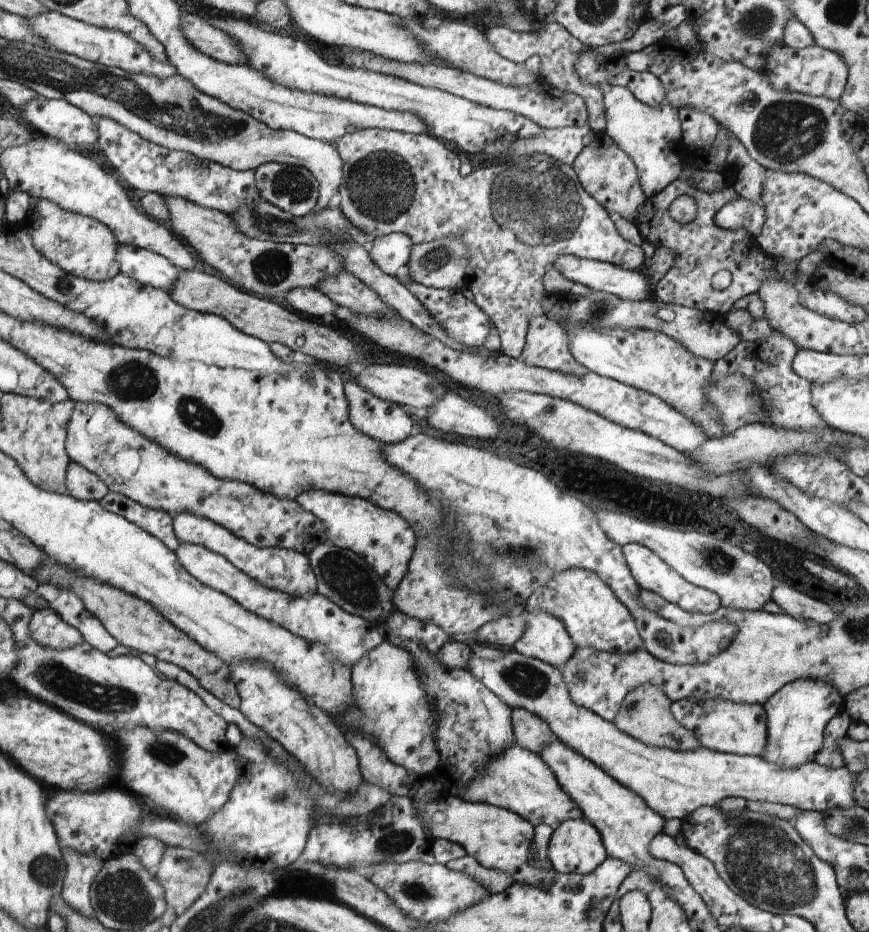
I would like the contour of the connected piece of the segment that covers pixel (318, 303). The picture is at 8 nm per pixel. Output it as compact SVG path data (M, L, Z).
M312 287L294 288L286 295L288 308L294 312L300 312L302 316L312 316L313 319L321 319L326 314L334 314L337 304L334 304L327 294Z

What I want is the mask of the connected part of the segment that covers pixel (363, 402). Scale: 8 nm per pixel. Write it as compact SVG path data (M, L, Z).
M356 382L346 383L346 395L351 423L384 445L402 442L417 430L417 421L400 404L378 398Z

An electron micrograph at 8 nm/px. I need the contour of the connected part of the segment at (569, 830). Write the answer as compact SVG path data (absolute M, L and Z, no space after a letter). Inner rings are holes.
M586 819L567 820L553 829L547 857L557 873L587 875L608 858L599 829Z

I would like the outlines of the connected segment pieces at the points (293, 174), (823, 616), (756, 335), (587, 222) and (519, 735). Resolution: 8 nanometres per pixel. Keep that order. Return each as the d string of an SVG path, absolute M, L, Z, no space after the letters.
M269 162L255 170L256 184L264 201L302 218L316 206L318 180L303 166Z
M777 581L772 601L795 619L814 621L818 624L830 624L832 620L836 620L836 614L827 603L802 594L786 582Z
M747 308L745 309L732 309L728 311L725 319L725 325L730 330L734 330L738 334L738 338L742 341L758 341L770 336L773 333L772 328L768 326L766 317L763 320L756 322L750 315Z
M371 128L366 130L356 130L354 132L344 135L342 139L336 140L334 144L339 151L339 155L343 157L343 182L339 186L340 210L347 216L353 226L364 233L370 239L376 235L388 235L390 233L404 233L406 236L411 236L415 243L423 243L428 241L442 240L443 238L456 238L456 240L464 241L467 245L469 255L466 287L474 295L474 301L479 307L487 313L491 318L494 326L499 332L501 338L500 352L519 359L527 346L527 332L530 327L531 319L536 316L544 315L543 300L548 293L544 290L544 274L552 267L555 260L560 255L576 255L580 258L597 260L600 262L607 262L620 268L627 268L628 270L643 270L646 262L646 253L643 251L641 245L632 244L624 240L624 237L619 233L619 229L614 226L614 222L610 220L608 212L592 198L591 193L583 186L574 167L567 168L560 160L554 160L552 156L546 154L533 154L532 156L523 156L518 158L507 158L499 160L496 164L490 166L482 166L479 170L472 171L470 176L462 176L459 171L461 167L460 159L454 150L446 148L442 143L441 138L436 138L427 132L424 134L412 134L400 131L393 131L388 129Z
M515 709L511 719L514 721L515 743L522 748L541 755L556 738L546 721L528 710Z

